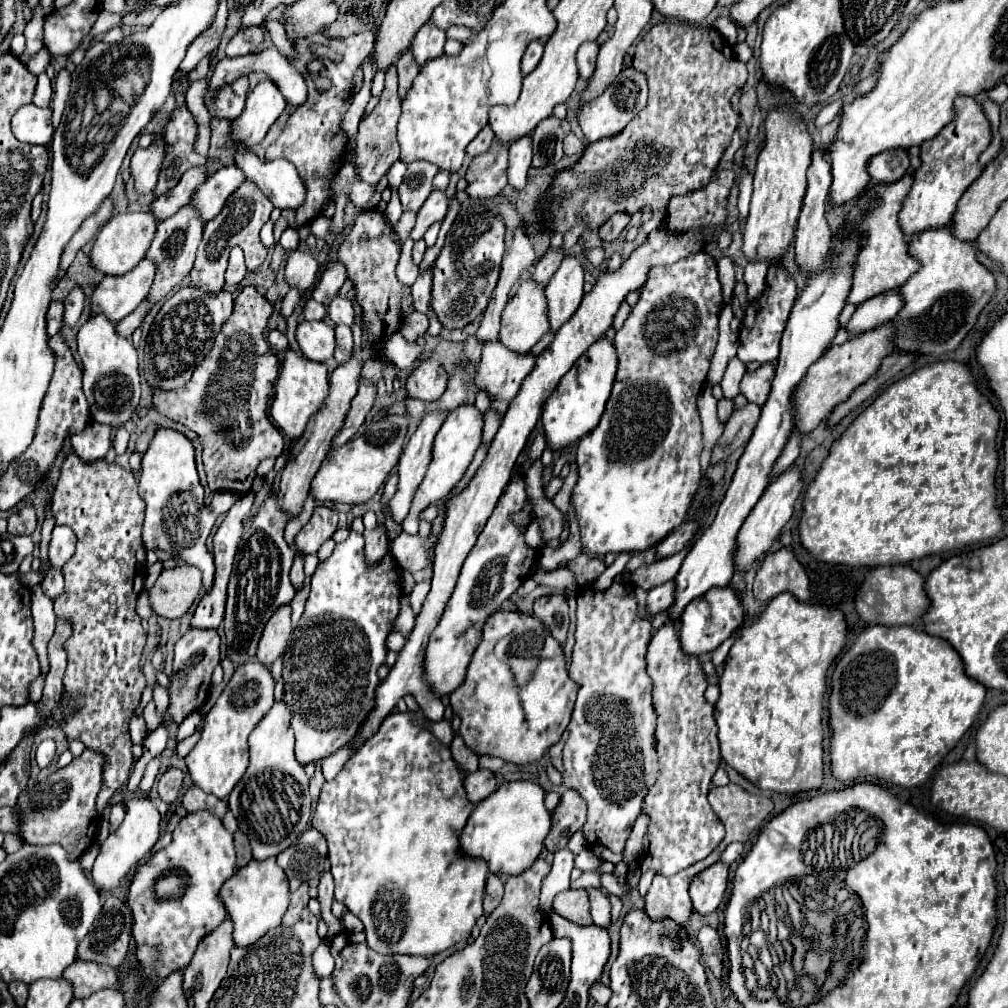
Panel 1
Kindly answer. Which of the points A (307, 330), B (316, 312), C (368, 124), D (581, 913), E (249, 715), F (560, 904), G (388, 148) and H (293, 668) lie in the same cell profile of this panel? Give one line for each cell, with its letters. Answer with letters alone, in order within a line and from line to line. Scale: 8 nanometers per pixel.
A
B
C G
D F
E
H

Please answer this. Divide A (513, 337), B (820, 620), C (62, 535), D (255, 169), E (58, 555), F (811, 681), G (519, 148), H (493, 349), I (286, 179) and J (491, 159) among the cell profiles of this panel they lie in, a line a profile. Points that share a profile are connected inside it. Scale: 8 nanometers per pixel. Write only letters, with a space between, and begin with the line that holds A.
A
B F
C E
D I
G
H
J

